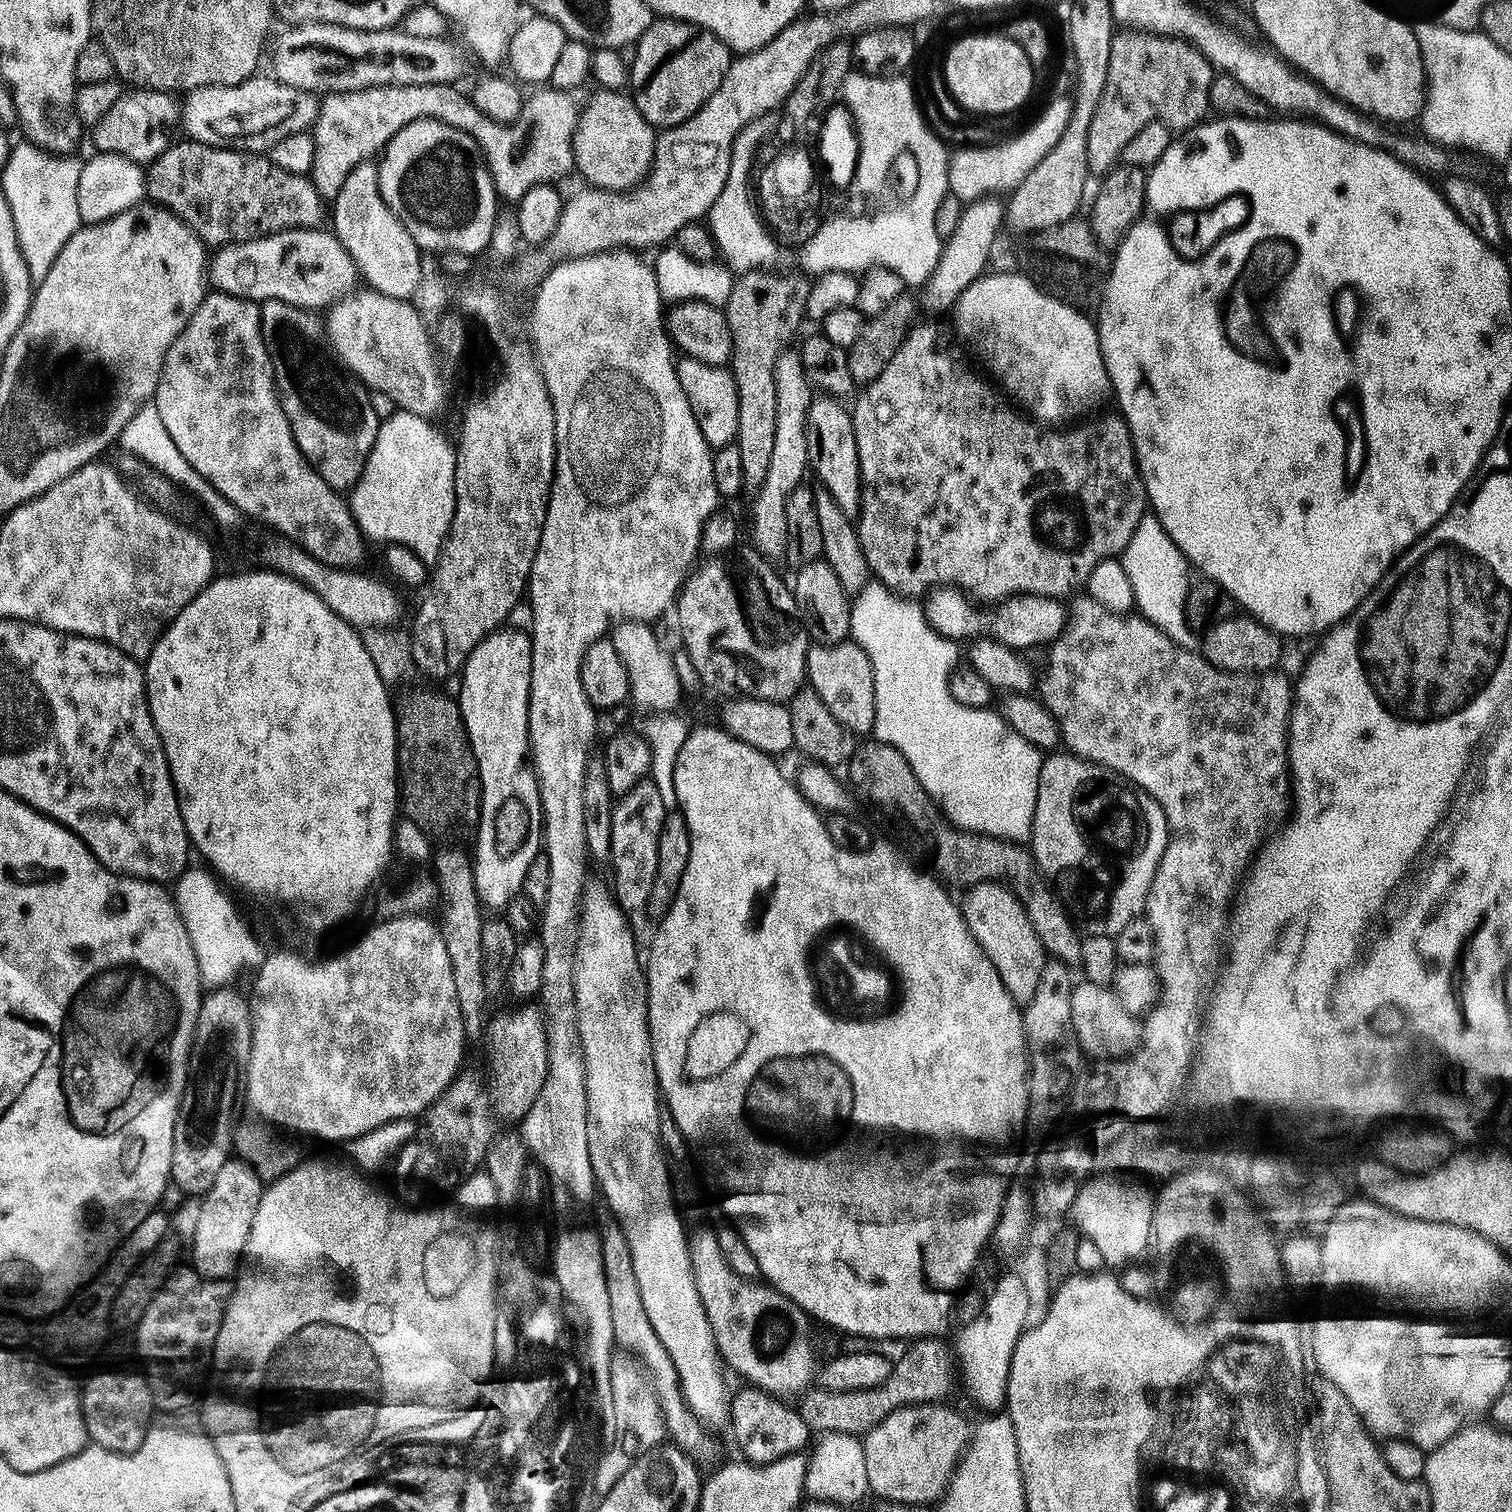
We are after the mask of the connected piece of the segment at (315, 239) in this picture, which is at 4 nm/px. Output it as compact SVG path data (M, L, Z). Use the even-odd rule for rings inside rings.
M320 226L291 228L285 232L276 232L272 236L256 236L252 240L237 240L234 244L217 247L216 257L213 260L211 257L206 264L207 283L217 292L225 292L228 296L241 296L244 300L281 300L309 310L331 306L343 300L357 287L358 273L356 264L336 237L335 231L323 232L322 229Z

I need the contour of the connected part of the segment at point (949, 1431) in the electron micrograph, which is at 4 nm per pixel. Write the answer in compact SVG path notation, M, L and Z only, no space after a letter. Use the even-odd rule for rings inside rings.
M947 1403L915 1404L894 1410L862 1437L869 1493L899 1504L935 1505L972 1439L973 1425Z

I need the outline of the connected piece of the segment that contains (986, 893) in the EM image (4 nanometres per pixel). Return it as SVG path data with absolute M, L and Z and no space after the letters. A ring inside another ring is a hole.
M982 882L967 889L963 896L962 911L970 934L978 942L986 958L994 962L1014 1002L1021 1006L1030 1003L1034 998L1034 990L1038 990L1038 982L1042 979L1046 953L1044 944L1036 933L1036 927L1032 925L1028 911L1024 908L1024 903L1003 882L994 884Z

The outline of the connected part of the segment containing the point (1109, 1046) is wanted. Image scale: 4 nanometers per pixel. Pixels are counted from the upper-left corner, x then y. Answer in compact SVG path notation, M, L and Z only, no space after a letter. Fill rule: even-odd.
M1077 983L1070 998L1070 1018L1074 1018L1074 1034L1085 1057L1125 1057L1140 1045L1141 1021L1122 1006L1115 991L1107 984Z

